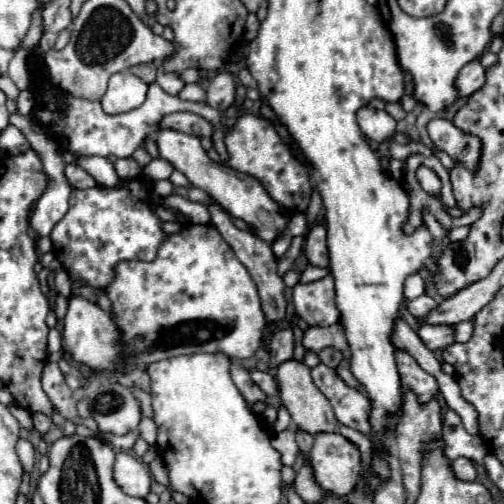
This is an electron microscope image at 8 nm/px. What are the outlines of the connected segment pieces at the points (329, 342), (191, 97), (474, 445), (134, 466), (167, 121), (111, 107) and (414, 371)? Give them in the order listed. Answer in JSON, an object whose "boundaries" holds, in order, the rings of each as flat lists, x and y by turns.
{"boundaries":[[[335,323,331,327,309,327,303,335,303,345,309,351,321,351,323,347,335,347,341,353,347,353,349,343,343,333,343,325]],[[185,85,183,91,179,93,181,99,185,101,195,101,195,103,205,103,205,89,201,85]],[[447,411,443,415,443,455,453,461,457,457,469,457,473,463,483,465,483,457,489,453,481,437,473,437,465,431,459,415,455,411]],[[119,451,115,457,113,479,131,497,145,497,149,493,149,485,151,485,149,471,137,457,125,451]],[[171,113,167,115,159,127,171,127,175,131,183,131,195,137,211,137,213,135,213,123,207,119,195,115,195,113]],[[129,71,115,73,109,81,107,93,101,97,101,107,107,115,119,115,137,109,147,95,147,83]],[[401,347,395,349,397,371,401,375,401,391,415,391,419,395,419,403,427,403,427,399,435,399,439,395,439,385,427,371,417,367,417,361]]]}

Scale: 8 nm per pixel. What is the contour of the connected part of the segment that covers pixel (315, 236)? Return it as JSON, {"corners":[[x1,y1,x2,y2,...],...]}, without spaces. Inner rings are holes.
{"corners":[[323,225,313,227,305,237,305,255,311,265,315,267,329,267,329,253,327,253,327,231]]}

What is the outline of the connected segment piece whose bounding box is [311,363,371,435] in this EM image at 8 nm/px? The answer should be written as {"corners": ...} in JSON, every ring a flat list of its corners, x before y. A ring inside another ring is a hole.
{"corners":[[323,363,311,369,311,377,313,383,319,387,319,391,329,399,335,417,341,425,357,429,363,435,371,435,369,425,371,401,361,391,347,387,343,379,335,373,335,369,329,369]]}

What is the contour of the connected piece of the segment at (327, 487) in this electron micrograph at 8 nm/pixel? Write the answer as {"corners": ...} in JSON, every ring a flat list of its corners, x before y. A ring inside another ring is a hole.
{"corners":[[339,433,315,435,309,463,327,495,349,495,361,479,359,449]]}

